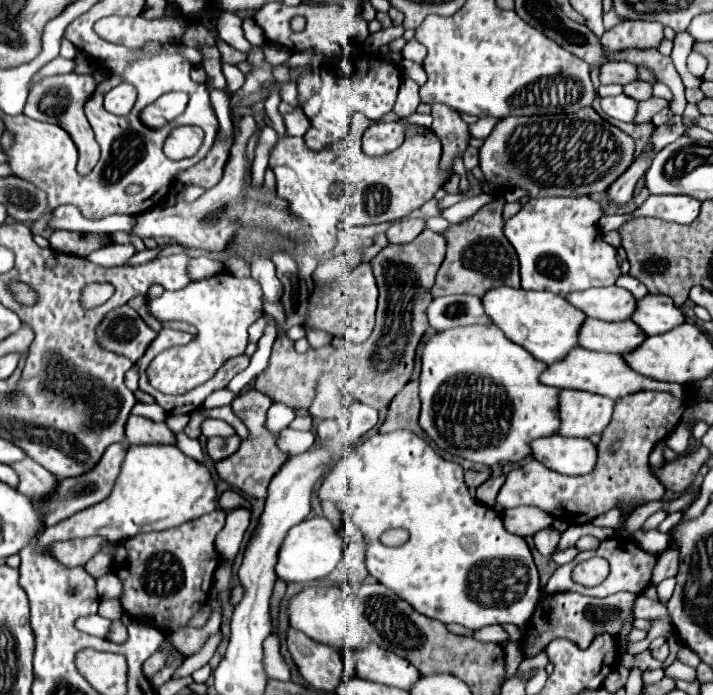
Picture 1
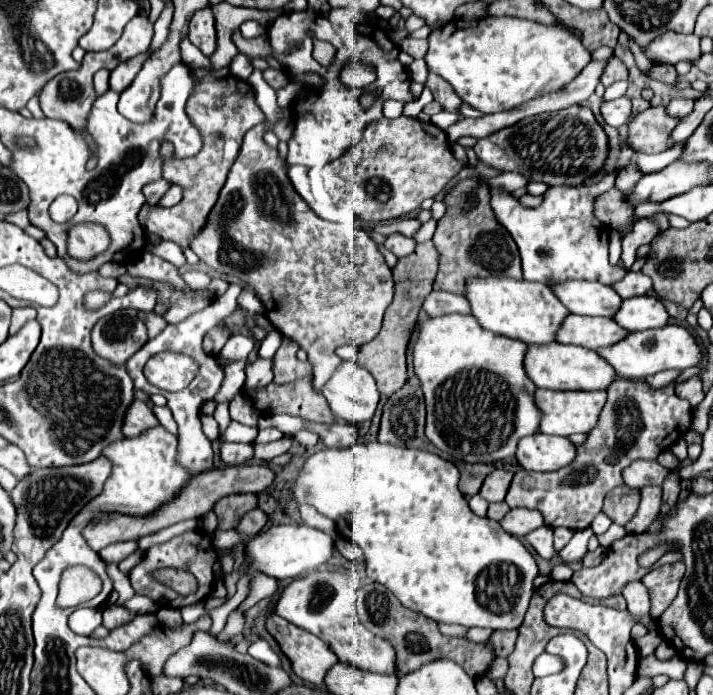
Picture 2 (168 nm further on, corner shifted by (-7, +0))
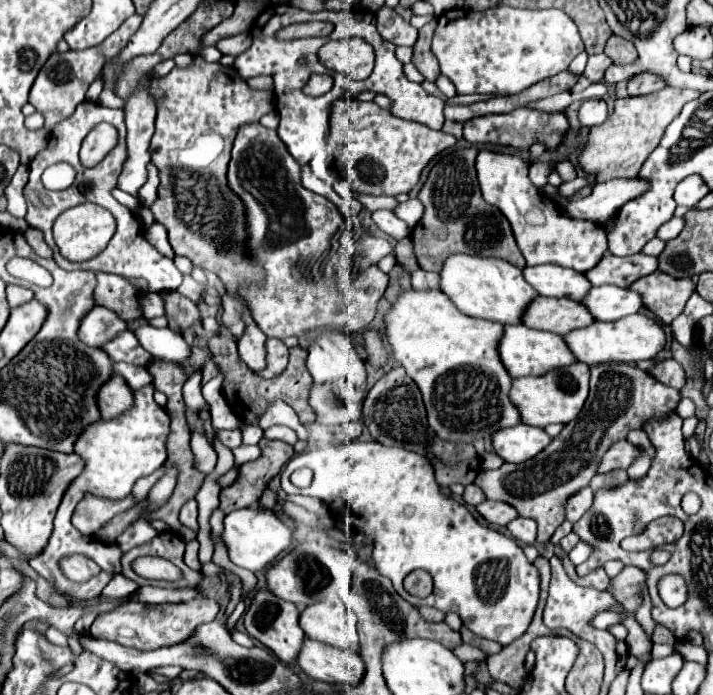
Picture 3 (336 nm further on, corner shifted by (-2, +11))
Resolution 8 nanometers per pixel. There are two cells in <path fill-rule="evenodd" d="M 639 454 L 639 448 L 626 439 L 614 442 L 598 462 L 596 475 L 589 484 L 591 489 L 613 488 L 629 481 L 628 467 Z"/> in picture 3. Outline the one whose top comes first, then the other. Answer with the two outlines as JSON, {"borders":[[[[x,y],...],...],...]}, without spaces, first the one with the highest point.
{"borders":[[[[626,439],[616,441],[603,453],[598,462],[596,474],[609,473],[614,469],[628,470],[628,467],[639,457],[639,448]]],[[[614,469],[609,473],[596,474],[591,479],[589,486],[593,490],[600,488],[613,488],[614,486],[620,486],[623,482],[629,481],[627,470]]]]}

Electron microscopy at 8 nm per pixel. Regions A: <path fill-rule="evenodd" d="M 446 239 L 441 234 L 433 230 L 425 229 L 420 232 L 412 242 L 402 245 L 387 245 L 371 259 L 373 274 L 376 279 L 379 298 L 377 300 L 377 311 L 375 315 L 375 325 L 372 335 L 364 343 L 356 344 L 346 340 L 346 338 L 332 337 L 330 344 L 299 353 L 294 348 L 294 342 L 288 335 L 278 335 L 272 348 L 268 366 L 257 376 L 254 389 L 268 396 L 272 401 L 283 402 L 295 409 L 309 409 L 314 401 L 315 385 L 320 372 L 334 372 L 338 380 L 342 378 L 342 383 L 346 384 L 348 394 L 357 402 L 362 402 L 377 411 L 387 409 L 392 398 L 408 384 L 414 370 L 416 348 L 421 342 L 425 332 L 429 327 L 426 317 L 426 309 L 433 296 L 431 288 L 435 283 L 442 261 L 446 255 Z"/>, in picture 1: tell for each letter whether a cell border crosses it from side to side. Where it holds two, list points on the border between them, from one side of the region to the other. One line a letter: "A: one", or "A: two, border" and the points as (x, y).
A: one

